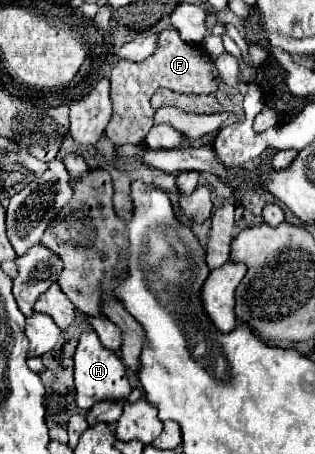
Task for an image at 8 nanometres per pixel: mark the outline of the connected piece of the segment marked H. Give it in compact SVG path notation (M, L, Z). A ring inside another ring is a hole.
M83 332L79 336L73 362L75 362L75 390L77 390L75 402L81 410L89 410L99 400L125 400L129 396L131 386L129 386L123 362L115 356L115 352L107 350L101 344L95 332Z

